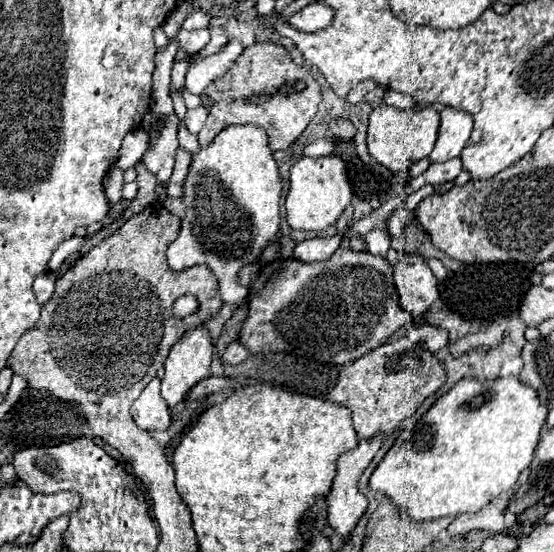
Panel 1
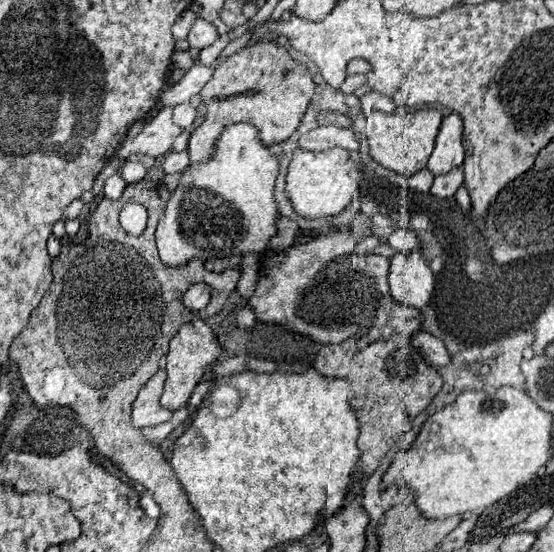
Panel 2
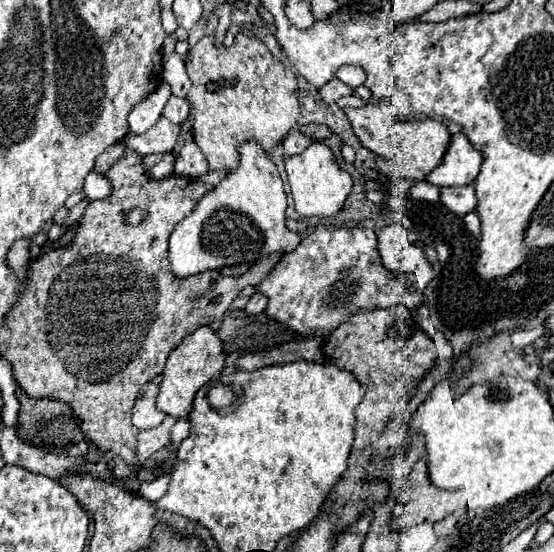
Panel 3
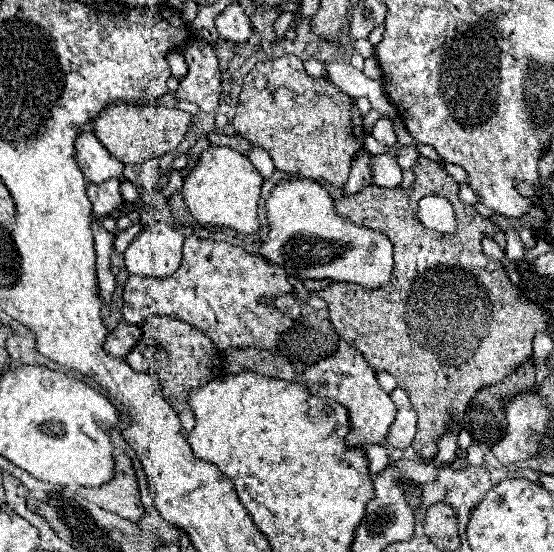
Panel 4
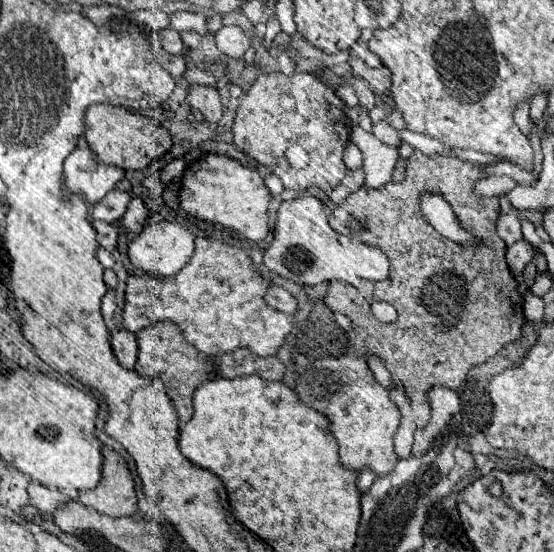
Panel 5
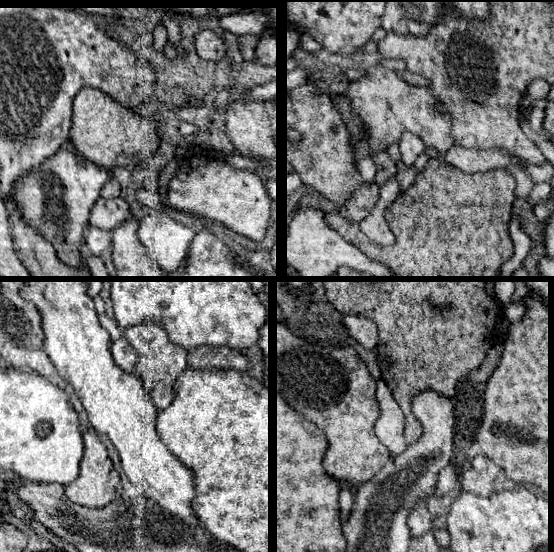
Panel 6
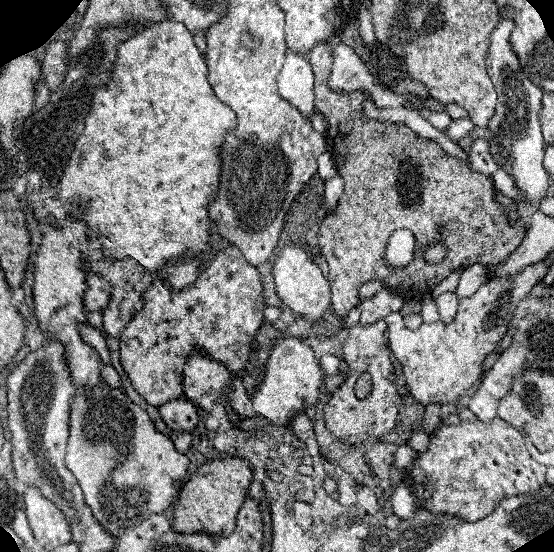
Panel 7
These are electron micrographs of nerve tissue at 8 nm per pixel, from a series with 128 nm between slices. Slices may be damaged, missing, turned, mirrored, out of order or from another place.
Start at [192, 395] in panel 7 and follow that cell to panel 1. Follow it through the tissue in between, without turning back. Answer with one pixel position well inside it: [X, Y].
[416, 287]

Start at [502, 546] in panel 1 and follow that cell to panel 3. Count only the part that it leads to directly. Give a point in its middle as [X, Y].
[543, 533]

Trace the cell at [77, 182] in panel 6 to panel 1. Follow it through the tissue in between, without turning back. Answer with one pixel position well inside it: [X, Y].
[454, 130]

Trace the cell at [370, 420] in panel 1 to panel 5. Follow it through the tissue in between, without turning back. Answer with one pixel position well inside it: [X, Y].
[164, 352]

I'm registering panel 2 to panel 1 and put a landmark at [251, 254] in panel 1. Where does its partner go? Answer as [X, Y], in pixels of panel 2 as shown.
[237, 238]

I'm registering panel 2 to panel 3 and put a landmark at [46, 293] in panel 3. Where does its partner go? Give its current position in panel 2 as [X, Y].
[61, 282]

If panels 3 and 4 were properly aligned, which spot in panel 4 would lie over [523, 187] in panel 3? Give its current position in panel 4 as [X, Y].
[40, 176]

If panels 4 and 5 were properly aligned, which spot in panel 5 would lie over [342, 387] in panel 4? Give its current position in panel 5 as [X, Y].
[346, 395]

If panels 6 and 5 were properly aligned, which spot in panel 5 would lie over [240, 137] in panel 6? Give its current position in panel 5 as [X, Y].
[245, 139]

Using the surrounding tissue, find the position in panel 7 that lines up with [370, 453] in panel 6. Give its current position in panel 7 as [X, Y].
[265, 83]

